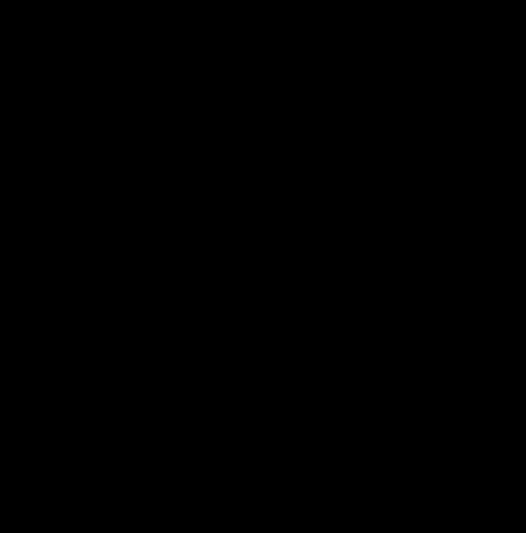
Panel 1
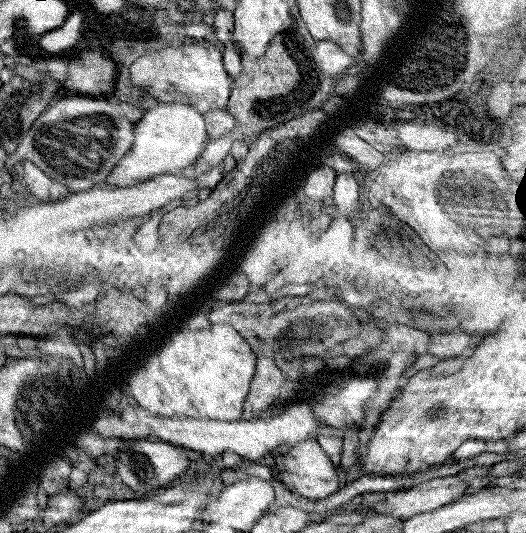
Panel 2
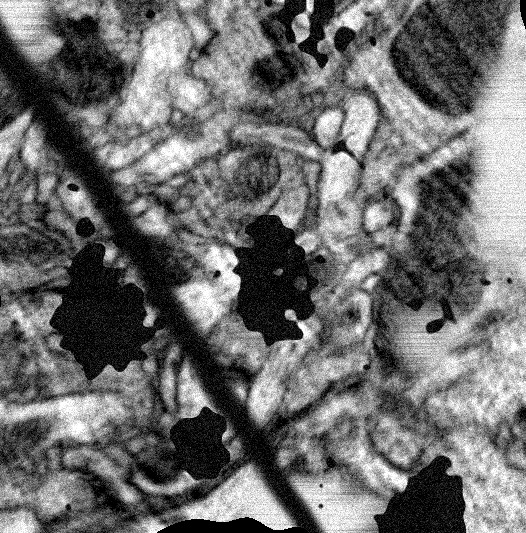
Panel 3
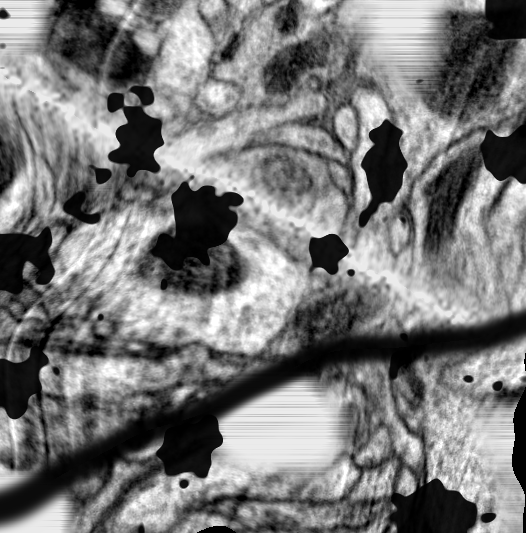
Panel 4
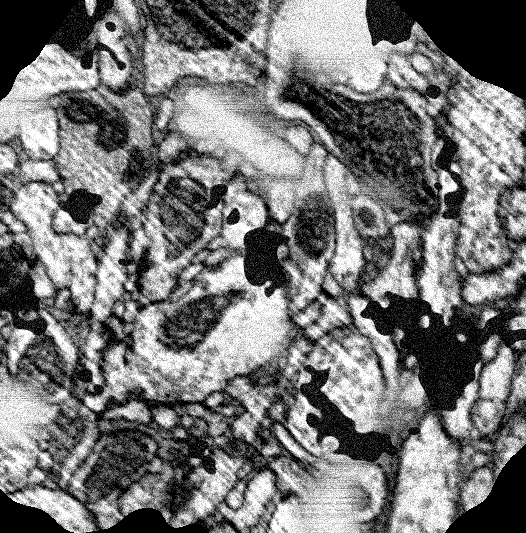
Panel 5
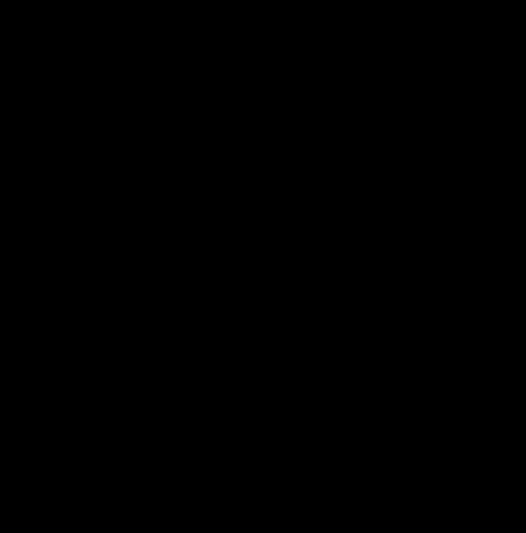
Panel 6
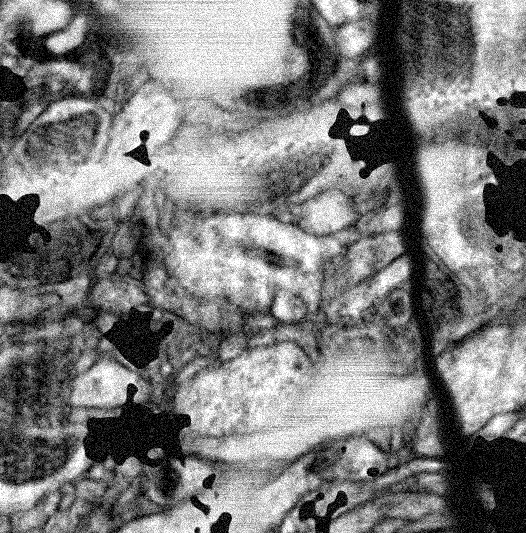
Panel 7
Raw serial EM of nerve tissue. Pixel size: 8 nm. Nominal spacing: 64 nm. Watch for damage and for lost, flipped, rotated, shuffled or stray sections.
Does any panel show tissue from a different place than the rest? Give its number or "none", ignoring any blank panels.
none

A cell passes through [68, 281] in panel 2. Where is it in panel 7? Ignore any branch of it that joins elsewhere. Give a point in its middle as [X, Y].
[56, 254]

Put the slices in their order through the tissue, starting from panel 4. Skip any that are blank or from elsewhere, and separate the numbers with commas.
4, 3, 5, 7, 2

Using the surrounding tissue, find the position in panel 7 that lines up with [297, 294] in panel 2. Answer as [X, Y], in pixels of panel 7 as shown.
[353, 317]

